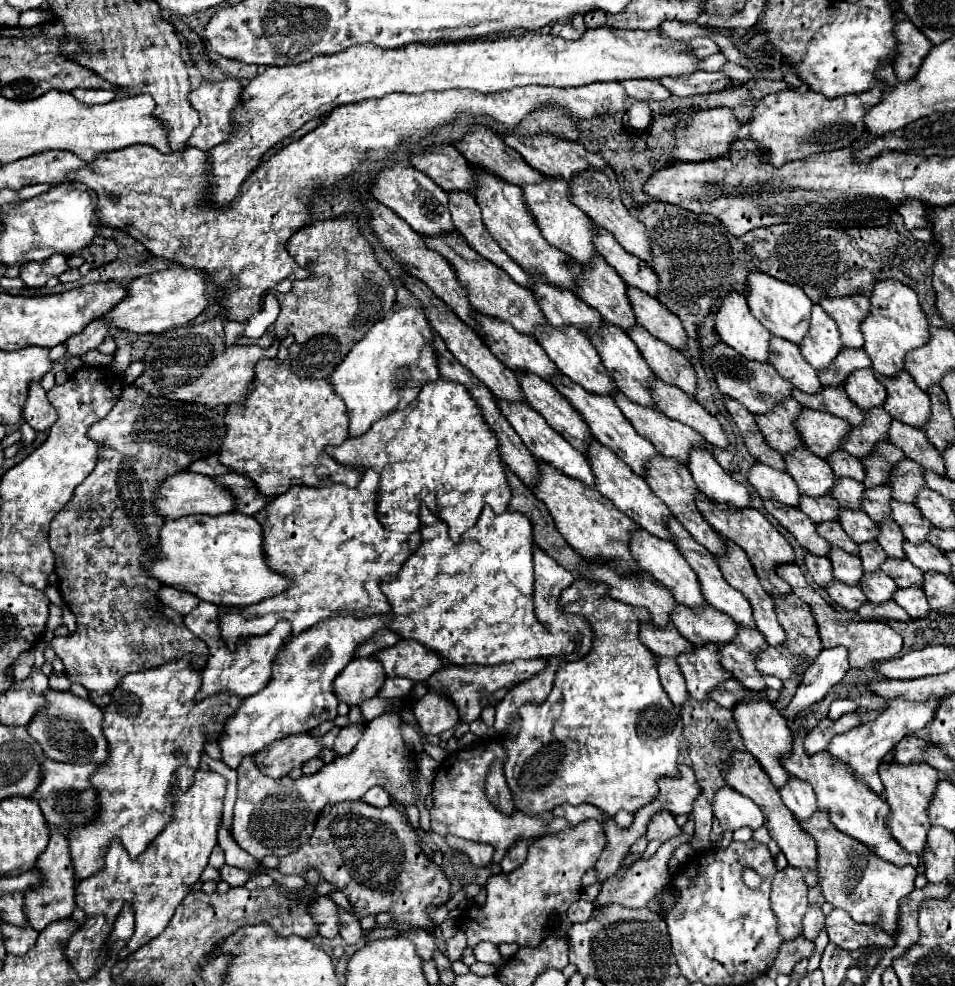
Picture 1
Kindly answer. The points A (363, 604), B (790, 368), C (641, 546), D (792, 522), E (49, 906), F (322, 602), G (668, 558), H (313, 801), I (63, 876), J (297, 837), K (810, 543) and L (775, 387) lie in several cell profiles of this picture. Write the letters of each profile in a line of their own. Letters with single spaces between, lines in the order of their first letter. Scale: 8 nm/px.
A F
B
C G
D K
E I
H J
L

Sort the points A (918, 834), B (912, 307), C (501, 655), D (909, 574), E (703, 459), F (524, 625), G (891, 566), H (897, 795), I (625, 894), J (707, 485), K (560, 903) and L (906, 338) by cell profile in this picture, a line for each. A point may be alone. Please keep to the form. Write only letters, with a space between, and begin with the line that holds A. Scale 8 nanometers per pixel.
A H
B L
C F
D G
E J
I
K

